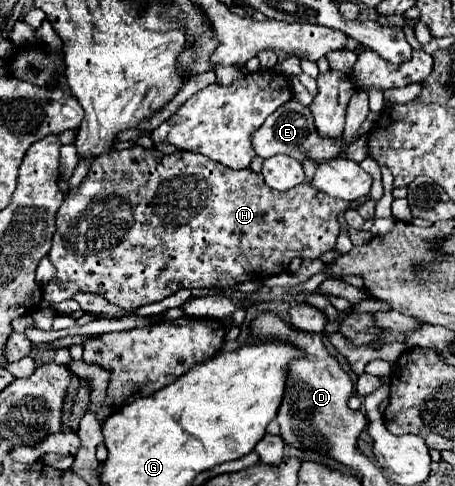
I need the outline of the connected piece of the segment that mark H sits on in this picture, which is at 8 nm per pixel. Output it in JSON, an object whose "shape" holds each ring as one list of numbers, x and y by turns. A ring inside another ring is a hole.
{"shape":[[133,146,129,150,113,150,113,152,99,156,91,164,89,174,81,182,79,190,71,192,65,198,65,202,61,204,61,208,57,210,57,230,55,230,53,246,49,252,49,258,51,258,53,266,57,268,57,274,45,286,43,300,49,304,59,304,63,300,73,298,79,292,89,292,89,294,99,294,99,296,107,298,111,304,117,304,123,310,133,310,143,304,159,302,167,296,175,294,181,288,229,288,229,286,237,286,245,280,259,280,259,278,265,280,273,274,287,270,287,266,293,258,319,258,321,254,335,250,335,240,339,236,337,214,347,208,357,208,357,204,335,200,331,196,323,196,315,188,311,188,309,184,299,184,287,192,271,192,271,188,267,188,267,184,263,184,263,174,255,174,251,168,233,170,233,168,227,168,227,166,223,166,203,154,195,154,195,152,155,156,151,150,147,150,143,146]]}

